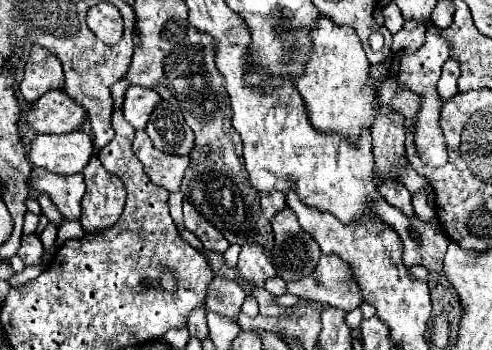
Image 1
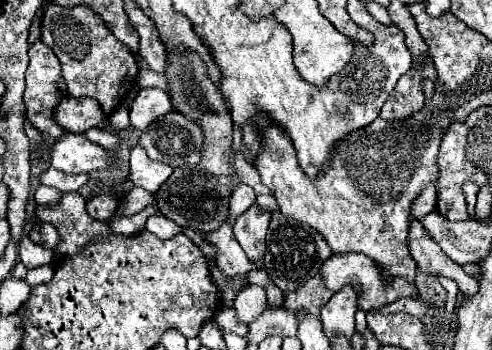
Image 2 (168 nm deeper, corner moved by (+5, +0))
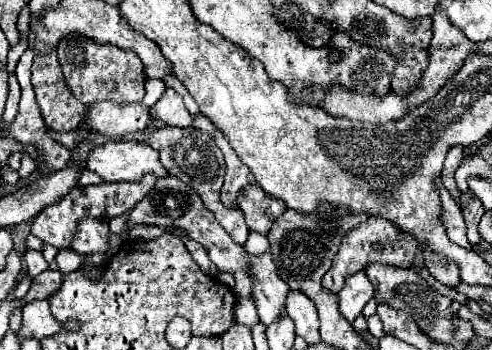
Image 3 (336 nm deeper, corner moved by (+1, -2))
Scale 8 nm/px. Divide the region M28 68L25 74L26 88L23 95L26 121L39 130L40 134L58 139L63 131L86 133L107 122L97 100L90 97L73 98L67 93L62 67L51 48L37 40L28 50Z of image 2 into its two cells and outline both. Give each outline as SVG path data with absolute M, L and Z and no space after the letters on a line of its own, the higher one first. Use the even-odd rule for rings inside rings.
M37 40L29 47L28 59L28 68L25 74L26 88L23 95L26 121L35 126L40 134L58 139L64 130L53 121L52 114L59 101L64 99L65 95L68 95L61 64L53 50L40 40Z
M65 95L54 108L52 119L66 132L86 133L105 124L107 115L94 98L73 98Z

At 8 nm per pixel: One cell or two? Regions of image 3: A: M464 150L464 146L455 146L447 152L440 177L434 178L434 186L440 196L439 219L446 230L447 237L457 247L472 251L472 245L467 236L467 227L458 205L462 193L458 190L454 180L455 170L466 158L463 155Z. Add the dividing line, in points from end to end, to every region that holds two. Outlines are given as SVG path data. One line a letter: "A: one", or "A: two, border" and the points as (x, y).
A: two, border (440, 177), (444, 188), (457, 202)

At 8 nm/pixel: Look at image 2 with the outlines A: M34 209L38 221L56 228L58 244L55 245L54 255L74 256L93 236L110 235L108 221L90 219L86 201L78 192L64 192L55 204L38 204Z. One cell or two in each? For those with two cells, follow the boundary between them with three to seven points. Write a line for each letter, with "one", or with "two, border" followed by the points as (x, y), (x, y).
A: one

